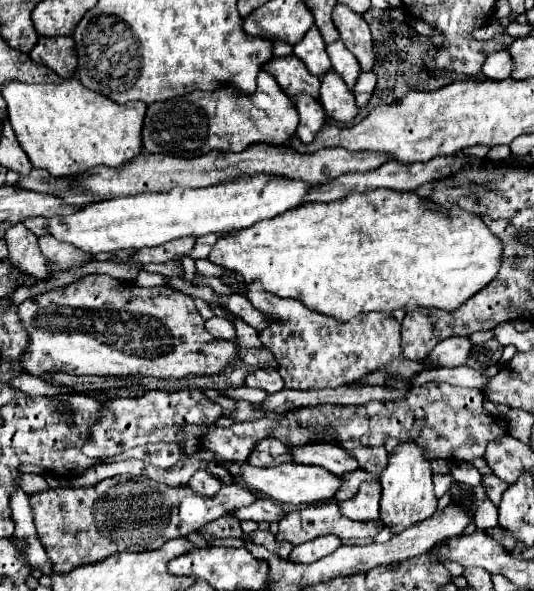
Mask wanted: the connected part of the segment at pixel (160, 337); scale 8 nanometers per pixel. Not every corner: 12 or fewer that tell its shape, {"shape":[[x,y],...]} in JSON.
{"shape":[[105,274],[17,306],[23,370],[215,374],[193,298]]}

